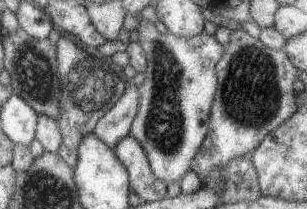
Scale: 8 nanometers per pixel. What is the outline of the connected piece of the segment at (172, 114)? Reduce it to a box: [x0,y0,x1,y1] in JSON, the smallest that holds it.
[129,18,223,183]

